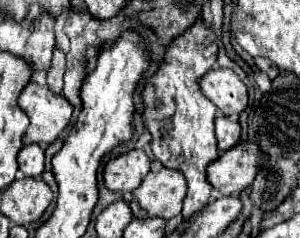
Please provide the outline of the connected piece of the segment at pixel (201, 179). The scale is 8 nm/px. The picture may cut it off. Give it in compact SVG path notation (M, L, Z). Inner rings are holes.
M197 20L197 24L193 24L189 30L185 30L181 36L177 36L173 40L173 44L167 48L167 54L165 54L165 62L163 66L157 70L157 74L147 80L145 84L145 90L143 90L143 100L145 100L145 112L143 112L143 118L145 118L145 126L149 128L151 132L151 148L153 148L153 154L155 158L167 166L171 164L173 168L181 170L187 178L187 196L183 200L183 220L191 220L191 216L199 210L203 210L209 200L211 200L211 190L213 186L207 182L207 166L213 164L213 160L217 160L219 156L219 148L217 148L217 140L215 140L215 116L217 116L217 106L203 96L201 88L199 88L199 80L203 74L207 74L211 70L211 66L215 64L217 60L217 40L215 40L215 34L211 32L211 28L207 28L203 24L203 20Z

